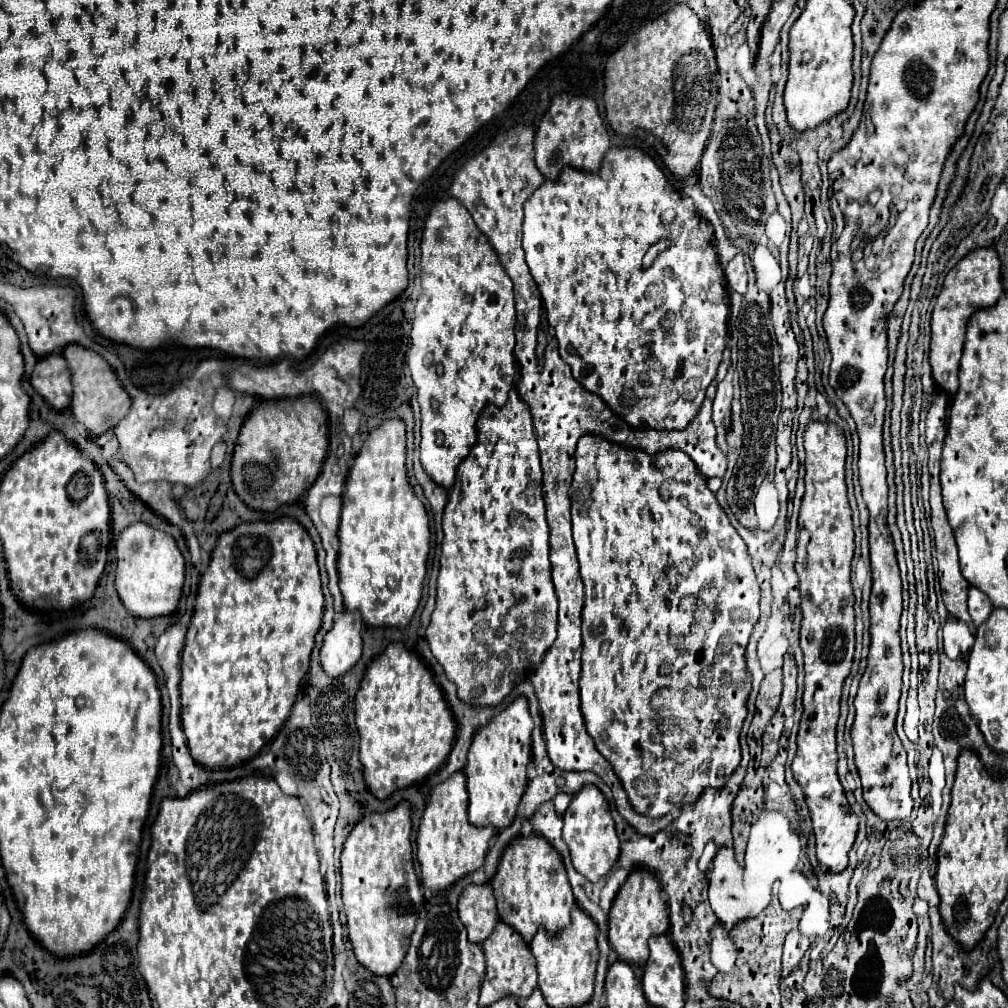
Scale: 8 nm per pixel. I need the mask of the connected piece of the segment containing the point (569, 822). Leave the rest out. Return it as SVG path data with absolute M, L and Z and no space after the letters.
M586 785L582 791L578 791L572 797L572 803L564 813L562 839L566 841L566 845L570 849L574 869L580 875L584 875L586 879L590 879L592 883L602 879L616 865L616 861L620 857L620 841L616 837L608 801L604 799L604 795L600 793L600 789L596 785Z

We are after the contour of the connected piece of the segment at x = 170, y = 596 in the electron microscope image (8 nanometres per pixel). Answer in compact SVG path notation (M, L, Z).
M132 523L116 541L116 589L124 607L142 619L172 615L184 587L184 557L172 535L146 523Z

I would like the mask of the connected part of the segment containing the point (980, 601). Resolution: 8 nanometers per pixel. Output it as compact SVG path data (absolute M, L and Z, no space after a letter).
M970 587L970 593L968 593L968 609L970 609L970 617L972 617L974 625L978 627L978 625L982 625L990 617L990 613L992 613L994 607L992 607L992 603L988 601L988 597L980 589Z

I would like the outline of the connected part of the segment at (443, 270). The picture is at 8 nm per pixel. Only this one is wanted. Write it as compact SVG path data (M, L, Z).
M446 199L446 201L438 201L432 209L430 215L426 219L426 227L424 227L424 235L422 235L422 293L420 299L416 303L416 317L412 323L412 333L410 333L410 351L408 351L408 367L412 373L412 381L416 383L418 389L418 405L420 405L420 413L422 413L422 441L420 441L420 463L424 467L424 471L434 479L434 483L438 483L444 489L450 489L454 485L456 479L456 469L462 463L462 459L470 453L470 447L474 447L476 443L476 421L478 415L484 411L484 407L488 403L496 403L498 407L506 403L508 399L508 391L514 385L514 345L516 345L516 337L514 337L514 325L516 325L516 309L514 309L514 297L512 297L512 281L506 275L504 267L498 261L496 251L490 247L488 239L482 235L482 231L478 231L472 215L466 211L466 207L462 207L462 203L458 203L456 199Z

